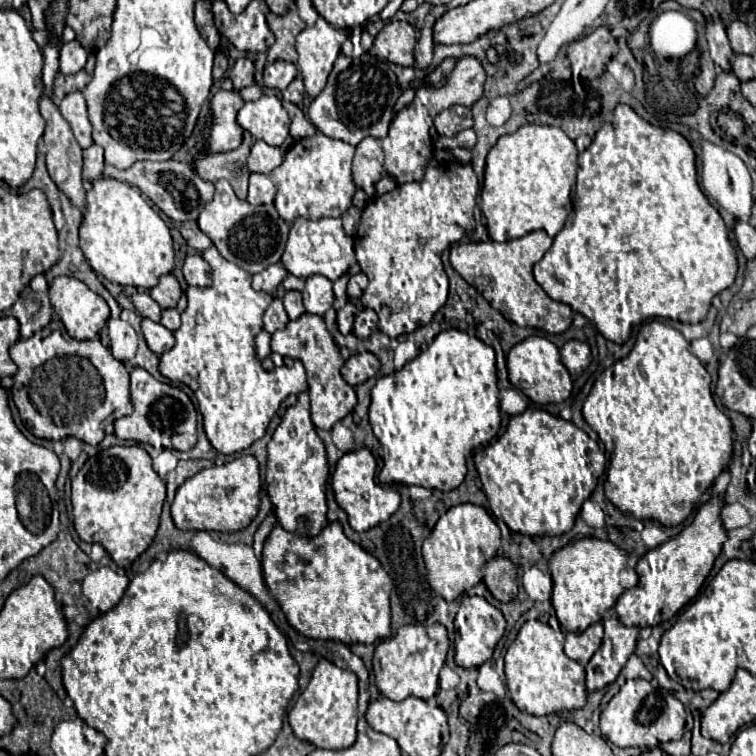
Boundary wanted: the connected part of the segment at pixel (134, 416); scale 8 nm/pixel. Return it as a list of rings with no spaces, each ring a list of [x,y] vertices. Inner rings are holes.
[[[135,367],[131,371],[131,401],[133,413],[115,421],[115,435],[125,441],[151,443],[155,449],[177,449],[189,451],[197,443],[197,409],[191,399],[169,383],[157,381],[145,369]]]

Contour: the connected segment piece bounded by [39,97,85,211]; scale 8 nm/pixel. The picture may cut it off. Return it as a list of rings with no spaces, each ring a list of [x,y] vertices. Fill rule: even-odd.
[[[41,97],[39,107],[41,107],[43,119],[47,121],[47,127],[45,127],[45,133],[43,133],[43,141],[47,145],[47,169],[49,169],[49,175],[55,181],[55,185],[69,197],[73,207],[85,211],[85,189],[81,185],[81,165],[83,165],[81,153],[83,153],[83,149],[79,147],[77,139],[73,137],[73,131],[71,131],[69,123],[63,119],[59,107],[51,99]]]

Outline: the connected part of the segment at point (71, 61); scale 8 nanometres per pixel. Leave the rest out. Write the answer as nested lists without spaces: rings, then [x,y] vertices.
[[[69,41],[59,51],[59,71],[63,75],[75,75],[85,67],[87,51],[81,47],[79,41]]]

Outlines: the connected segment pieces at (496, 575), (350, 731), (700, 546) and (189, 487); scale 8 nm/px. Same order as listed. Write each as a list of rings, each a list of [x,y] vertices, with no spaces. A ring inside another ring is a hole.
[[[507,557],[489,559],[485,563],[483,581],[491,595],[503,603],[517,597],[517,569]]]
[[[321,657],[307,689],[289,711],[293,733],[321,749],[347,749],[357,737],[357,675]]]
[[[713,495],[699,507],[693,521],[679,535],[649,550],[639,559],[635,568],[639,578],[637,586],[627,589],[617,601],[617,615],[621,623],[627,627],[659,625],[661,621],[671,619],[698,596],[709,571],[713,569],[715,557],[721,553],[721,547],[727,541],[727,531],[721,523],[721,507],[721,497]],[[639,567],[641,573],[638,572]]]
[[[243,455],[221,467],[209,467],[189,477],[177,489],[171,505],[171,517],[183,531],[241,531],[255,519],[259,511],[259,491],[259,463],[253,455]]]

